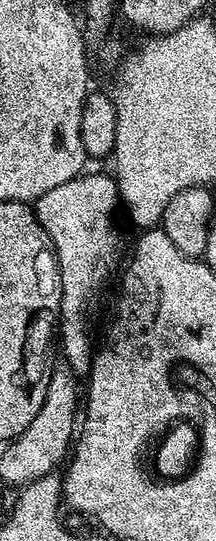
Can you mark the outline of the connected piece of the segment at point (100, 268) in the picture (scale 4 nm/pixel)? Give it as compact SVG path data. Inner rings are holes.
M91 172L74 176L69 182L65 182L62 186L56 186L54 190L47 191L46 194L41 194L41 198L37 198L33 202L35 209L35 217L37 222L41 222L41 226L45 230L45 234L49 234L49 238L55 247L55 257L59 263L59 277L61 278L61 302L59 303L59 327L57 329L58 339L61 341L61 348L63 344L63 356L66 367L70 368L75 373L76 377L83 378L91 371L91 357L93 355L93 344L91 348L91 307L95 304L95 299L99 296L99 291L107 284L107 279L111 276L111 271L119 264L119 224L115 221L115 211L120 211L121 201L119 199L119 185L115 182L114 175L103 172Z

